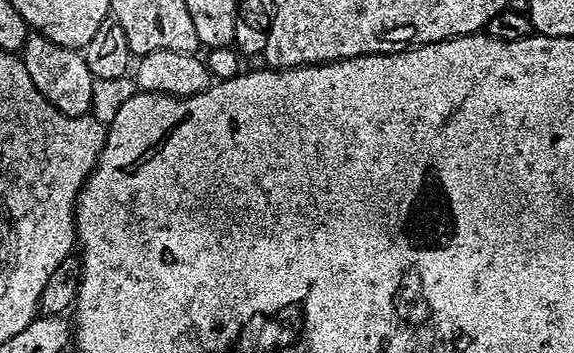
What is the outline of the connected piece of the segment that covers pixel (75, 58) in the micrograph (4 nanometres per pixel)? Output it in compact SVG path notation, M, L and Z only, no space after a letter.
M31 31L20 55L24 70L28 70L28 78L32 78L32 86L36 86L36 90L44 94L46 101L56 106L56 110L60 110L65 116L84 116L89 113L95 78L92 70L88 70L85 55L79 49L54 44L38 32Z

